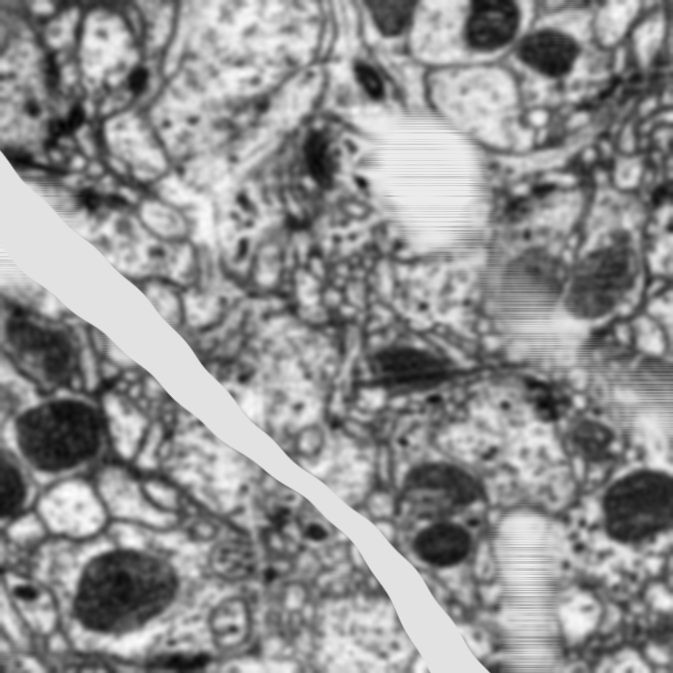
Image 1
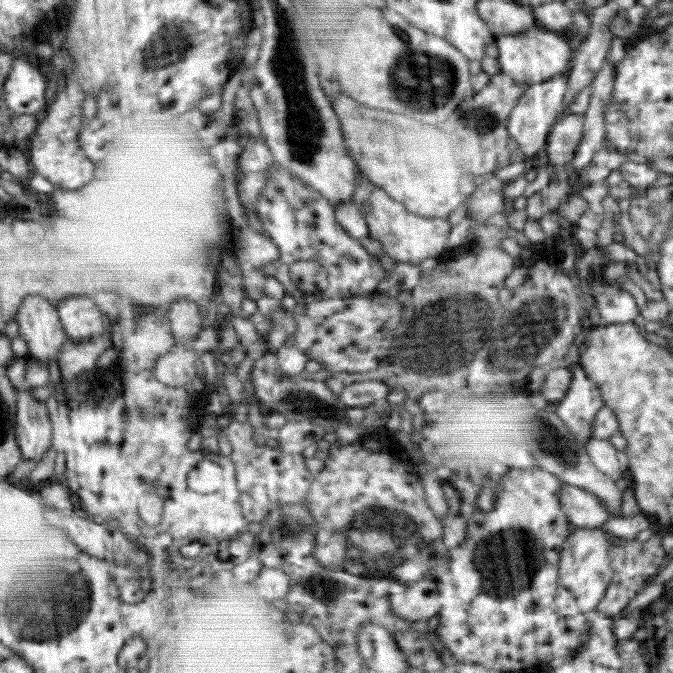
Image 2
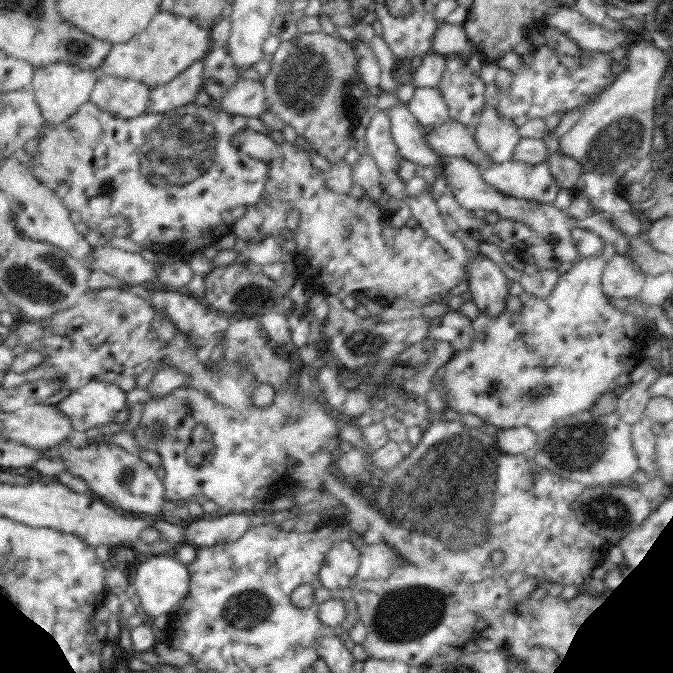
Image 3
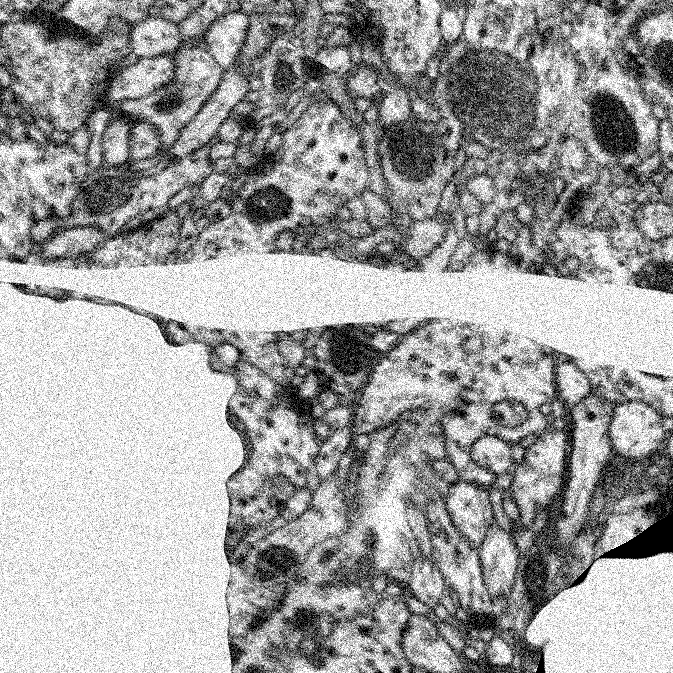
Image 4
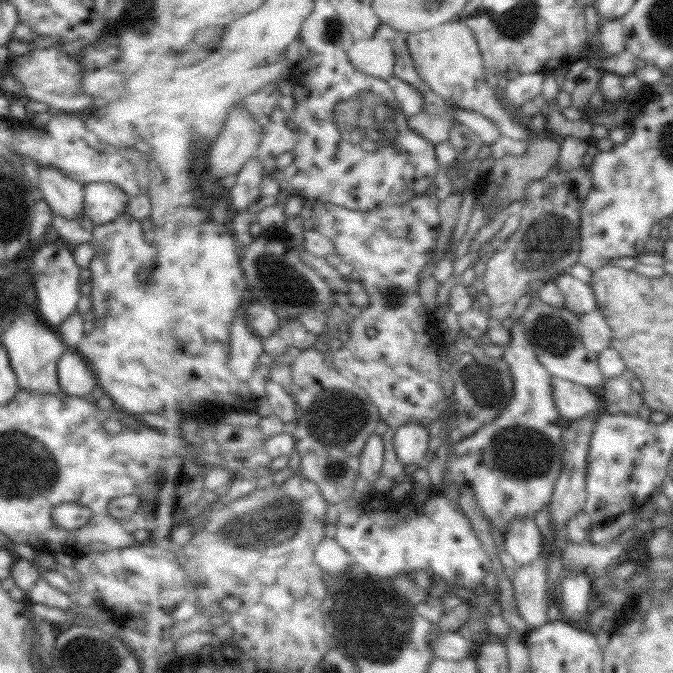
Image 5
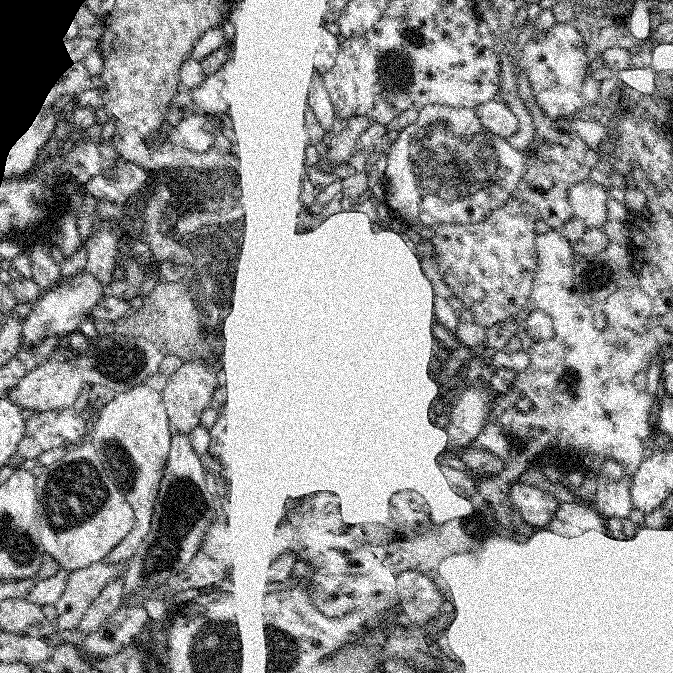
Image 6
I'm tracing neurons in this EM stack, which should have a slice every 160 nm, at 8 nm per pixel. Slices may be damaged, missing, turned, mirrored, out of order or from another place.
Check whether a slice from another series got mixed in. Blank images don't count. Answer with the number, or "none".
none

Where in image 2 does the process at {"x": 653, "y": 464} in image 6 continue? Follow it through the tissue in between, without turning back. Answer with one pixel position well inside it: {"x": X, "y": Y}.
{"x": 32, "y": 427}

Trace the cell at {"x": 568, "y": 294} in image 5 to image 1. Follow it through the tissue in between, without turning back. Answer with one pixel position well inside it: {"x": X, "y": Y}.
{"x": 652, "y": 340}

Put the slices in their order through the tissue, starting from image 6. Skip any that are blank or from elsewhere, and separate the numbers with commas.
6, 2, 1, 5, 4, 3

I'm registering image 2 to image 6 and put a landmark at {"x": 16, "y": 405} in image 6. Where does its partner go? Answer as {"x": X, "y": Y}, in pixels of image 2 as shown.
{"x": 545, "y": 91}

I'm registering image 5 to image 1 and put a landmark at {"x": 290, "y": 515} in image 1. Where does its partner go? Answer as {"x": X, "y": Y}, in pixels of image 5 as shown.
{"x": 218, "y": 422}

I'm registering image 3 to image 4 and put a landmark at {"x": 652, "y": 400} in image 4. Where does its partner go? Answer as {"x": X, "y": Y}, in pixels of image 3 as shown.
{"x": 199, "y": 601}

